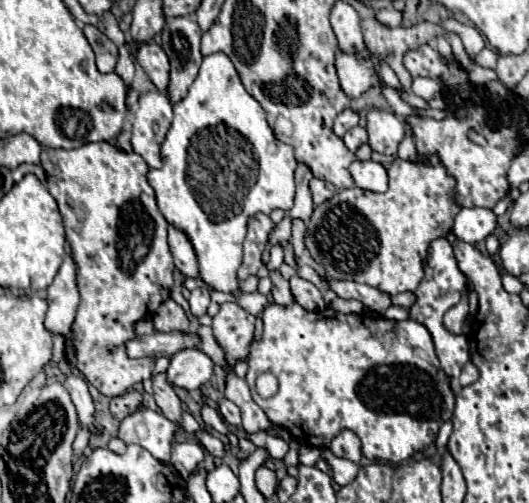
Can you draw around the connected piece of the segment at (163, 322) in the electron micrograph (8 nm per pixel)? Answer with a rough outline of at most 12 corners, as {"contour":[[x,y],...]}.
{"contour":[[172,298],[154,314],[154,330],[186,334],[188,316]]}

